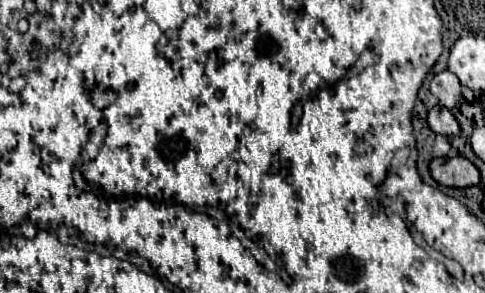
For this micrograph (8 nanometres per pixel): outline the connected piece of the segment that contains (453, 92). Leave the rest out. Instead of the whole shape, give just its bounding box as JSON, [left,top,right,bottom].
[430,70,460,108]

